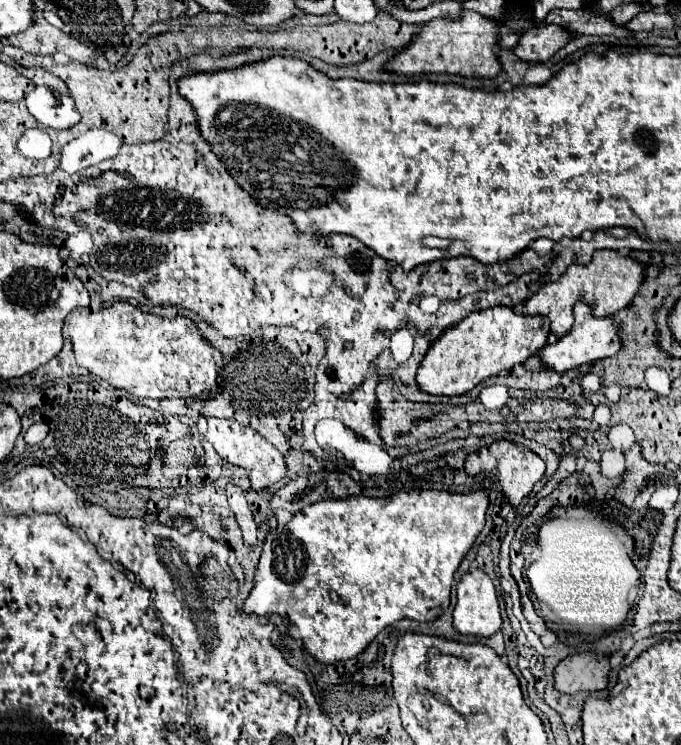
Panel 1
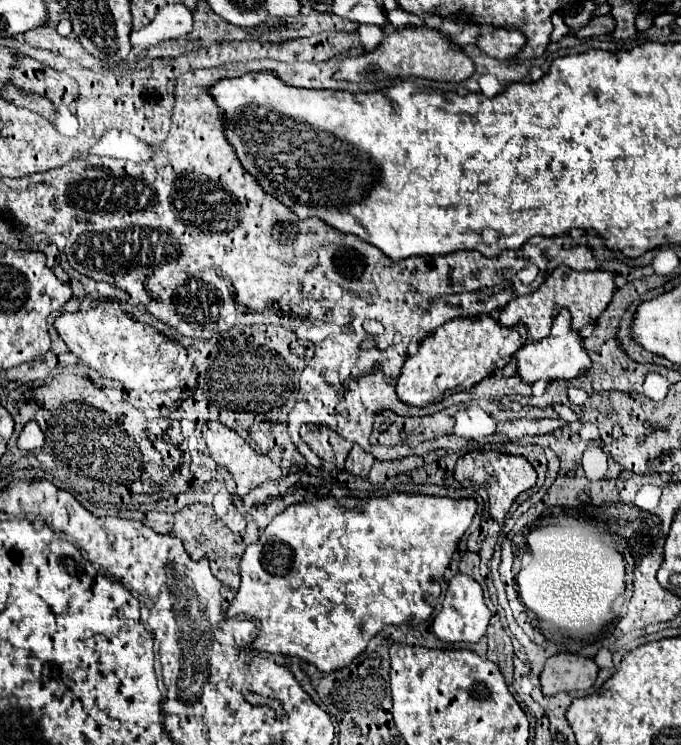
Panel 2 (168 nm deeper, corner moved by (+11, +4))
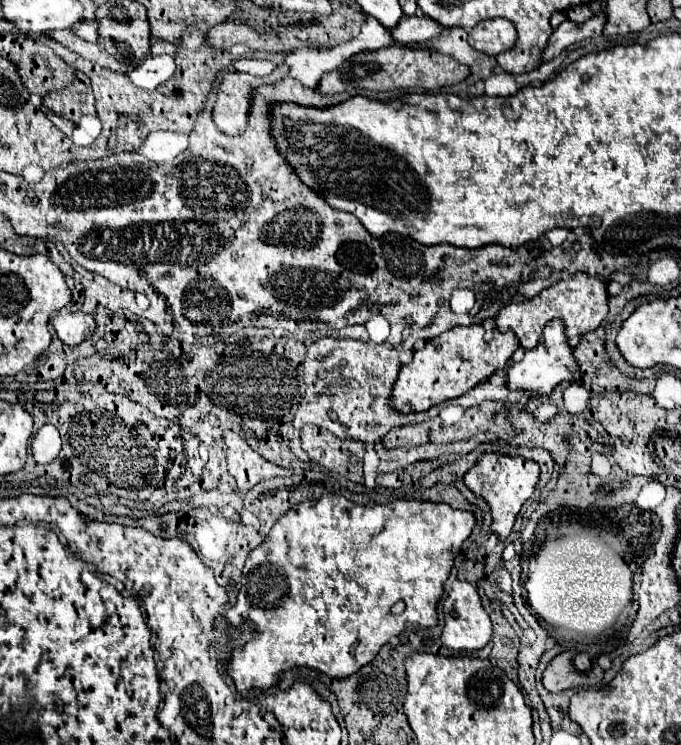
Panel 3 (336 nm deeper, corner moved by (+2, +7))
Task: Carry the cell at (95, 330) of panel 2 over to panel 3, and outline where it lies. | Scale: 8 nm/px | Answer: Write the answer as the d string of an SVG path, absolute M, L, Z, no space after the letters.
M82 311L78 313L58 313L52 319L52 327L60 341L66 345L80 345L96 327L92 315L86 315Z

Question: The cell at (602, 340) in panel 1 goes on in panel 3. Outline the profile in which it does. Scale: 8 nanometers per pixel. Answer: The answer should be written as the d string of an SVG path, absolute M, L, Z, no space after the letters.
M550 321L542 331L542 339L538 341L538 347L526 351L522 361L514 363L508 369L506 387L512 389L512 391L528 391L528 393L534 393L534 395L550 395L556 385L560 385L564 381L572 381L576 371L578 371L578 363L572 357L572 349L566 341L562 321Z

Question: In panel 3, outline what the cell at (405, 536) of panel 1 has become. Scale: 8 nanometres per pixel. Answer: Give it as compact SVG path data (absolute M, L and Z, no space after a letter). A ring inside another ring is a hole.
M328 495L328 497L318 499L316 503L300 503L298 507L290 509L286 515L282 515L274 523L268 537L256 549L250 551L250 555L246 559L246 565L242 569L242 585L240 585L236 603L234 603L232 609L228 609L224 613L228 629L238 629L242 623L252 623L252 631L254 631L250 641L246 641L244 645L232 649L232 657L230 657L228 667L226 667L226 673L232 677L232 681L236 685L236 691L240 695L246 695L250 689L266 691L266 689L270 689L272 685L276 685L280 681L282 673L286 673L290 669L296 669L296 667L310 667L310 669L316 669L320 673L326 673L328 677L344 679L344 677L350 677L350 675L358 673L364 665L368 665L378 655L380 647L386 645L398 633L402 633L406 629L434 627L438 623L436 605L438 605L438 599L442 597L444 581L450 575L456 553L460 551L462 543L472 533L474 523L476 523L476 519L474 519L474 515L470 511L456 511L446 503L430 503L430 501L394 501L390 505L362 507L362 505L356 505L356 503L348 501L348 499ZM398 601L404 601L406 609L400 615L392 615L390 607L394 603L398 603Z

